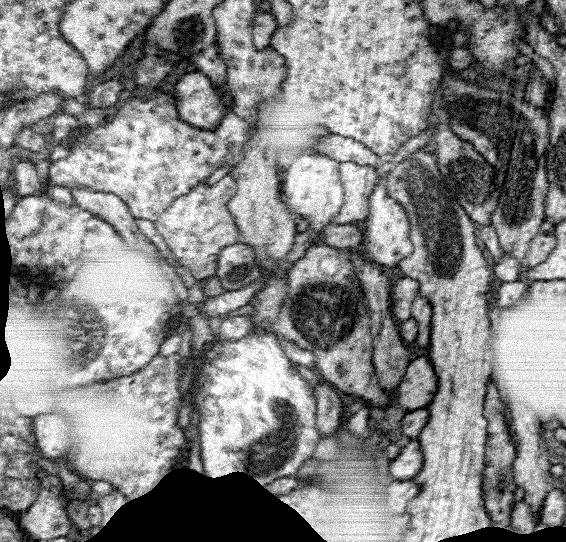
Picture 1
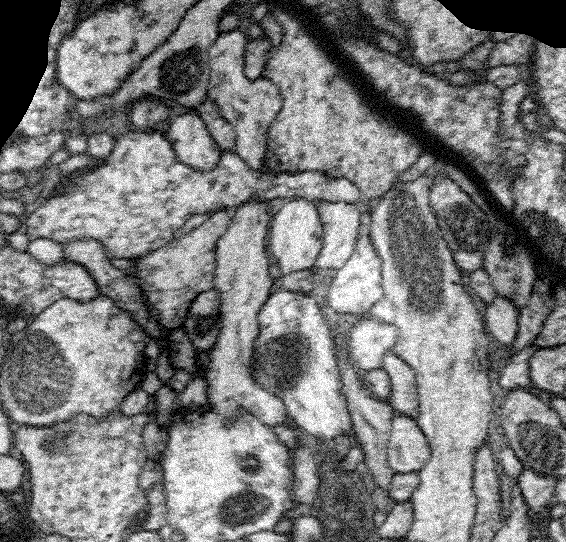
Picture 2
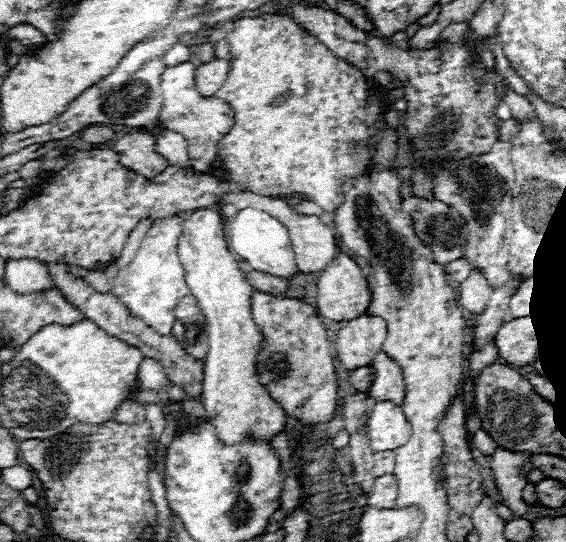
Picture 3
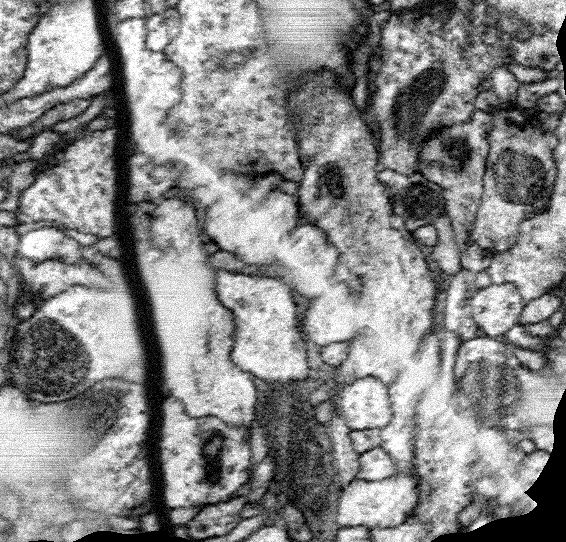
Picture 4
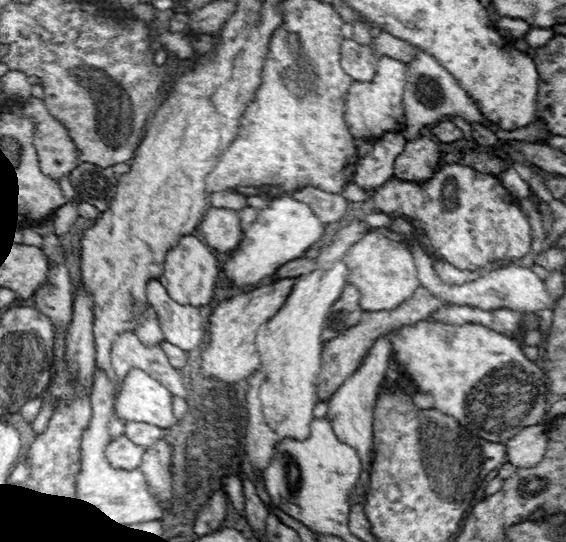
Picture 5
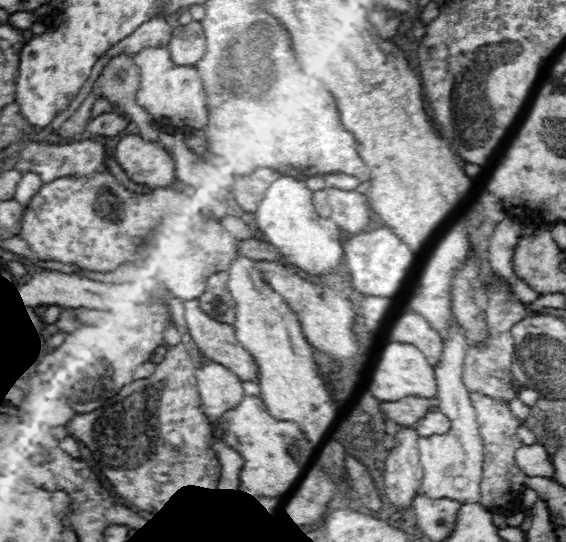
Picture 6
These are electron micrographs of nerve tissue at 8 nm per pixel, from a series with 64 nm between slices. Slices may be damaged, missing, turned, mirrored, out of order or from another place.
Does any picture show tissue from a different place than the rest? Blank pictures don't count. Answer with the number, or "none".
none

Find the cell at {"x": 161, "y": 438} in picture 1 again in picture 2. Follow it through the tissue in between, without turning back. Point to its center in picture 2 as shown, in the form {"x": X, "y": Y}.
{"x": 85, "y": 475}

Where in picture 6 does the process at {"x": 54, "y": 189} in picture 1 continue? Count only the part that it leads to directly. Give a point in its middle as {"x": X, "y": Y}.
{"x": 64, "y": 290}

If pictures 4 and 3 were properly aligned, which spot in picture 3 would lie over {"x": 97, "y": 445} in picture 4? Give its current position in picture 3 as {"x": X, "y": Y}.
{"x": 80, "y": 478}

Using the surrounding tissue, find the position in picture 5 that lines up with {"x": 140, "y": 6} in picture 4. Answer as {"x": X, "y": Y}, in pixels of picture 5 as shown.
{"x": 380, "y": 43}

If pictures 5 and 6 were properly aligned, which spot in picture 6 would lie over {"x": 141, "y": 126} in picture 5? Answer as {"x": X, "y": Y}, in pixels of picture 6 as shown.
{"x": 440, "y": 115}

